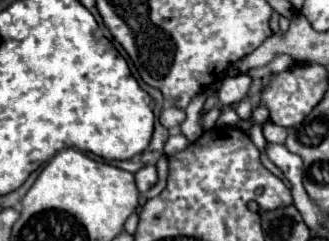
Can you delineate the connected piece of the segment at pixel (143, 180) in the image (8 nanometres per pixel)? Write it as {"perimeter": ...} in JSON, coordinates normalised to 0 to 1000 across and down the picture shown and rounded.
{"perimeter":[[[435,689],[422,714],[410,714],[410,763],[422,805],[441,805],[459,772],[477,755],[477,705],[471,689]]]}

